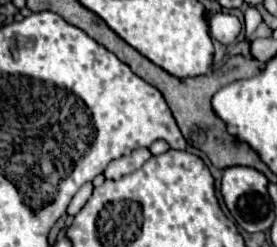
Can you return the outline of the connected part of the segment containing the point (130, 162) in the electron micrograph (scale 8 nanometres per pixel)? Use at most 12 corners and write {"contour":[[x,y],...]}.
{"contour":[[148,148],[110,162],[104,176],[120,180],[138,170],[152,154]]}

